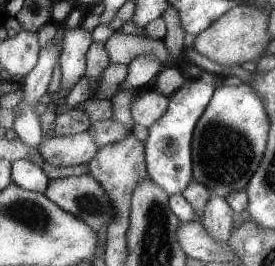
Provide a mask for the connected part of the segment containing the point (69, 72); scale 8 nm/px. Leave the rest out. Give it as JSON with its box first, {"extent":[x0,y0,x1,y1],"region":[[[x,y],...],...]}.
{"extent":[55,17,92,99],"region":[[[85,17],[71,30],[64,28],[62,54],[59,56],[61,78],[59,78],[59,86],[55,92],[57,97],[61,99],[67,97],[86,72],[86,53],[92,44],[92,32],[87,32],[83,28],[84,21]]]}

